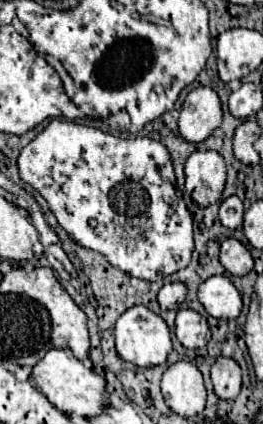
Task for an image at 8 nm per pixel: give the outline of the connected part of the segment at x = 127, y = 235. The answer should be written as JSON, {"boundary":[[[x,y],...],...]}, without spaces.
{"boundary":[[[53,119],[19,155],[19,177],[49,203],[75,245],[93,249],[129,277],[159,281],[187,267],[193,253],[193,217],[175,187],[163,143],[121,139],[101,129]]]}

